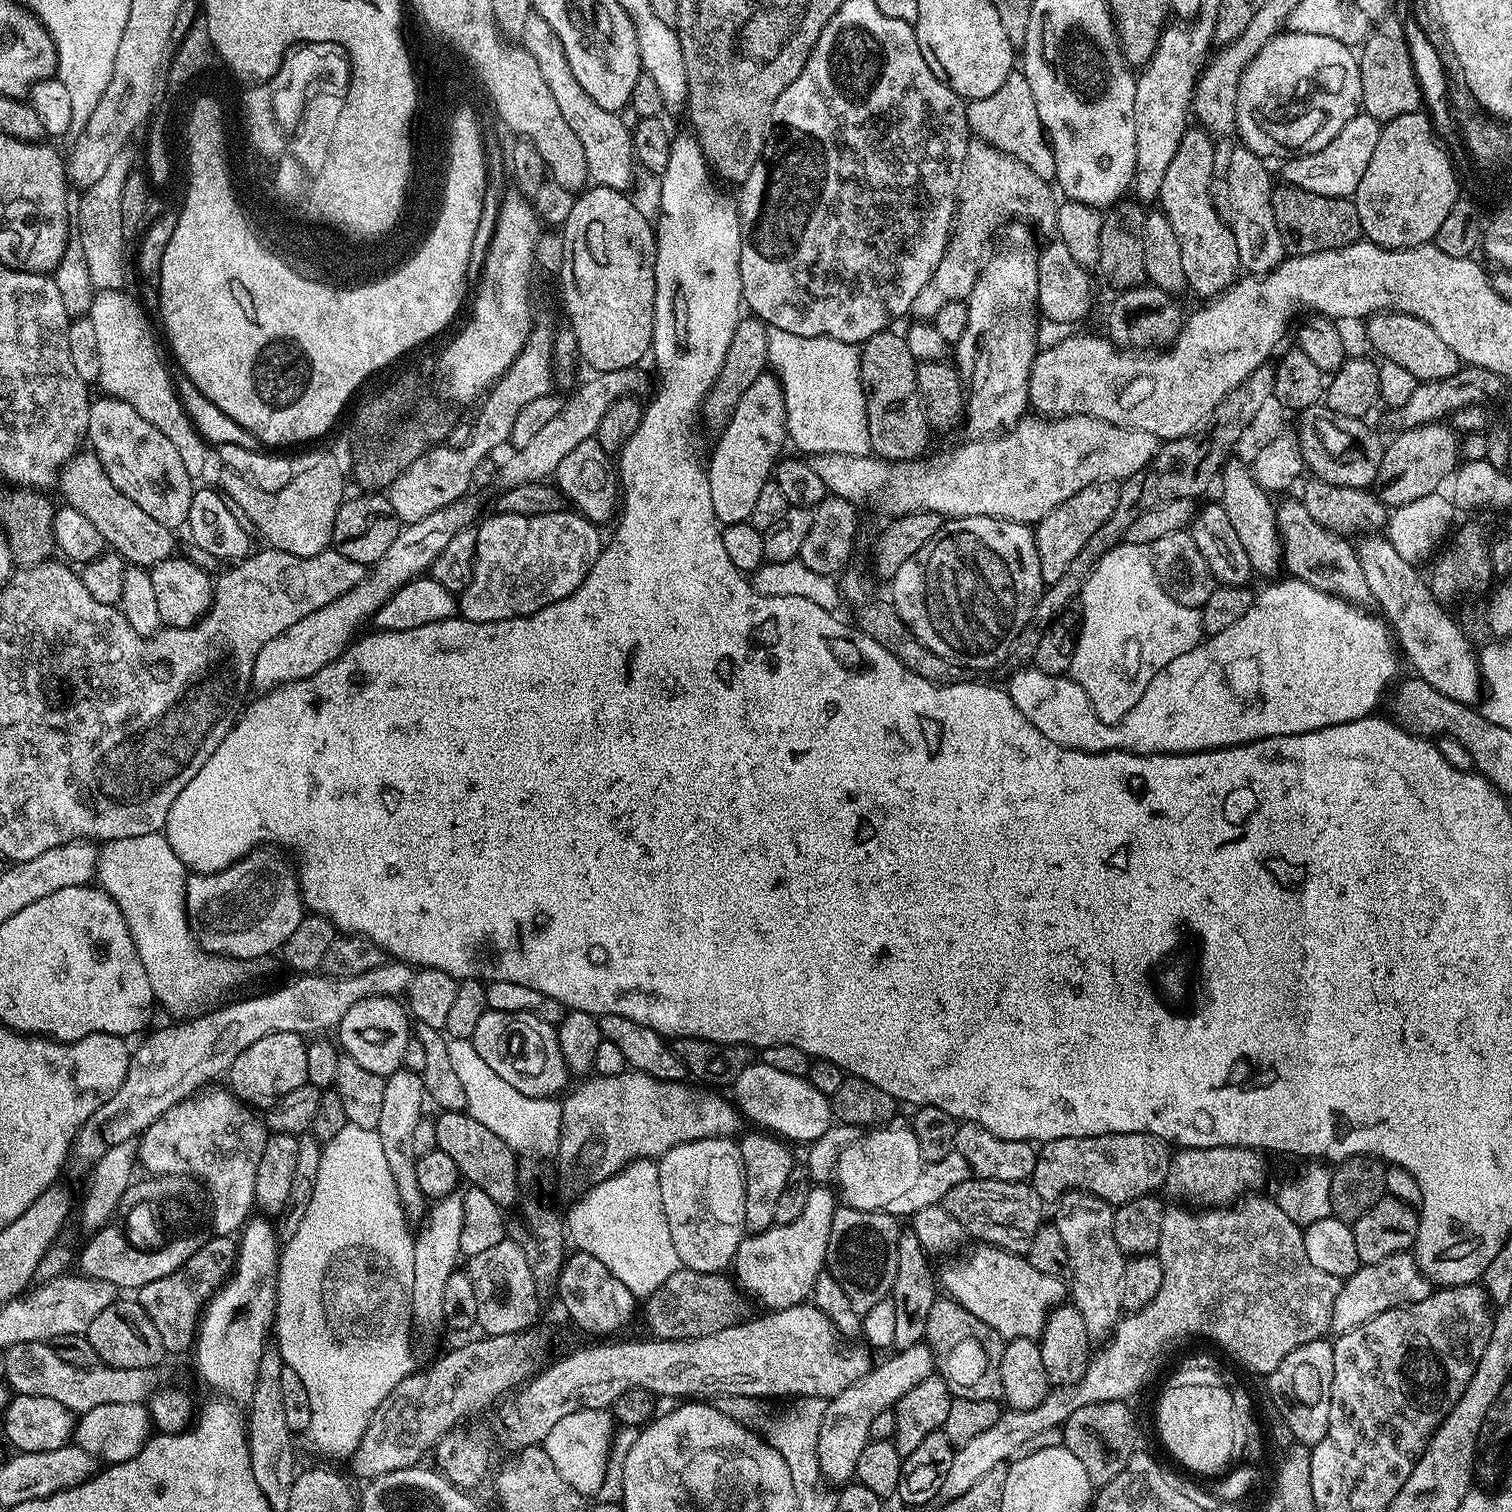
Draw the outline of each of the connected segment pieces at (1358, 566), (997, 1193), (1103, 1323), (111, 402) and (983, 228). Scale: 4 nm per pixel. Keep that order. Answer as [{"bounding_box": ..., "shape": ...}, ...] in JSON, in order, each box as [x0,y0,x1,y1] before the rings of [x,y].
[{"bounding_box":[1275,499,1373,606],"shape":[[[1303,499],[1284,500],[1275,505],[1276,529],[1280,532],[1280,546],[1282,549],[1282,564],[1289,577],[1306,582],[1318,590],[1330,593],[1331,596],[1340,596],[1343,600],[1349,600],[1351,604],[1368,606],[1373,603],[1370,594],[1370,585],[1366,583],[1366,574],[1362,574],[1362,564],[1358,562],[1358,556],[1353,541],[1348,541],[1341,533],[1331,532],[1324,528],[1314,518],[1310,518]]]},{"bounding_box":[942,1180,1045,1254],"shape":[[[963,1180],[944,1195],[942,1203],[953,1220],[957,1220],[968,1231],[969,1237],[977,1236],[977,1241],[1017,1254],[1027,1253],[1034,1234],[1045,1219],[1045,1205],[1028,1182]]]},{"bounding_box":[1054,1190,1126,1337],"shape":[[[1073,1190],[1065,1192],[1055,1208],[1054,1223],[1070,1254],[1071,1303],[1082,1314],[1089,1337],[1107,1337],[1122,1316],[1122,1270],[1126,1259],[1125,1253],[1114,1242],[1113,1205],[1107,1204],[1093,1192]]]},{"bounding_box":[86,394,194,529],"shape":[[[105,394],[100,398],[93,399],[88,405],[90,422],[86,440],[92,443],[89,444],[91,451],[102,462],[106,474],[110,474],[110,482],[114,482],[130,502],[142,506],[150,518],[166,527],[179,529],[179,524],[181,527],[187,521],[194,491],[194,480],[182,466],[181,455],[170,439],[157,426],[146,422],[129,402]]]},{"bounding_box":[911,139,1058,322],"shape":[[[969,139],[960,189],[956,195],[952,236],[942,254],[942,262],[938,262],[934,274],[930,274],[930,282],[926,282],[918,298],[914,298],[911,315],[917,321],[928,322],[935,318],[942,306],[946,306],[946,302],[967,301],[986,260],[984,247],[999,224],[1033,220],[1042,231],[1055,233],[1058,200],[1052,197],[1048,188],[1051,188],[1049,181],[1038,178],[1038,174],[1034,174],[1034,170],[1030,170],[1030,166],[1017,156],[1006,154],[984,140]]]}]

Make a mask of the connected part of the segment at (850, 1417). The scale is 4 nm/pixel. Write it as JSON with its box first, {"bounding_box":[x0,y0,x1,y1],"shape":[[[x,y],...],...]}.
{"bounding_box":[818,1342,933,1486],"shape":[[[921,1342],[893,1351],[892,1354],[889,1360],[882,1361],[877,1368],[876,1365],[869,1367],[867,1374],[858,1378],[858,1382],[846,1386],[842,1394],[833,1396],[825,1403],[824,1417],[818,1430],[818,1462],[823,1479],[829,1485],[843,1486],[855,1477],[858,1454],[862,1454],[869,1442],[870,1421],[877,1414],[889,1411],[899,1402],[902,1394],[914,1390],[918,1382],[933,1375],[932,1350],[927,1343]]]}

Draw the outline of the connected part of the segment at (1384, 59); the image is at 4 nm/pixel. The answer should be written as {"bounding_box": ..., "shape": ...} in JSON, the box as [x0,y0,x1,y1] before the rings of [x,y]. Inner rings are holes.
{"bounding_box":[1358,35,1422,122],"shape":[[[1369,35],[1358,53],[1360,53],[1358,67],[1362,74],[1360,103],[1363,115],[1387,122],[1394,118],[1402,118],[1402,114],[1421,111],[1422,99],[1419,80],[1415,76],[1414,62],[1411,61],[1410,50],[1403,35]]]}

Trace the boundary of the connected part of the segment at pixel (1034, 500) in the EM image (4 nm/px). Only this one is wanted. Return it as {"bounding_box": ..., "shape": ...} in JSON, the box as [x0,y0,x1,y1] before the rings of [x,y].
{"bounding_box":[814,416,1161,526],"shape":[[[1062,416],[1059,418],[1025,418],[1017,422],[1015,428],[1009,428],[1003,434],[997,434],[991,438],[974,438],[968,443],[961,446],[953,456],[948,456],[945,460],[940,460],[937,464],[926,464],[924,466],[916,466],[914,462],[892,462],[887,460],[873,458],[871,455],[865,456],[844,456],[838,453],[830,453],[828,455],[817,455],[814,460],[814,467],[818,478],[822,478],[822,482],[828,487],[829,493],[834,496],[841,496],[847,500],[851,500],[853,504],[863,505],[863,500],[868,500],[871,496],[881,496],[884,504],[888,507],[889,517],[905,516],[907,512],[937,512],[941,518],[955,518],[957,516],[989,516],[990,518],[998,518],[999,520],[1009,520],[1010,522],[1018,522],[1019,524],[1027,524],[1035,526],[1039,524],[1042,518],[1046,518],[1046,514],[1050,514],[1050,510],[1054,510],[1058,506],[1062,506],[1062,502],[1066,502],[1066,498],[1074,498],[1074,494],[1078,494],[1078,490],[1082,490],[1091,484],[1102,484],[1105,482],[1123,482],[1129,480],[1132,476],[1137,476],[1151,460],[1156,457],[1156,451],[1160,449],[1161,441],[1156,439],[1154,434],[1146,434],[1146,430],[1134,430],[1133,428],[1119,428],[1110,422],[1102,422],[1098,418],[1090,418],[1089,416]]]}

